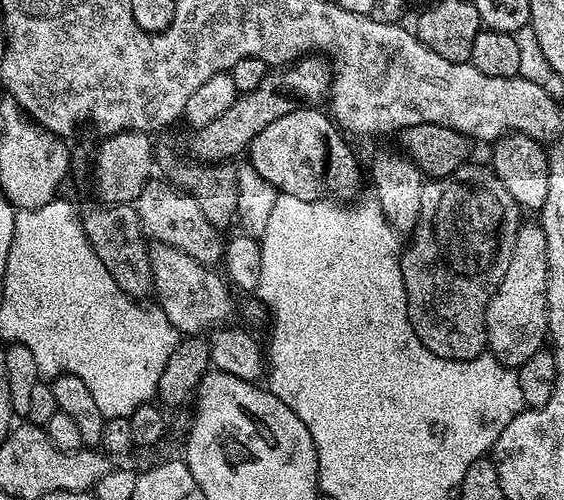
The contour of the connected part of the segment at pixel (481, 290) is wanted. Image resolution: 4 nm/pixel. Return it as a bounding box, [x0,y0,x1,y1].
[399,165,521,359]

